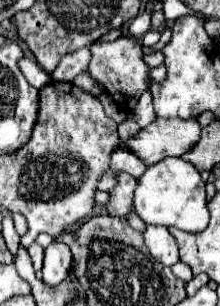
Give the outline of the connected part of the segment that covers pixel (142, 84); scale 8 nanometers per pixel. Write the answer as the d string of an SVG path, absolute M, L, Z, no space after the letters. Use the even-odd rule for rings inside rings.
M121 36L115 42L93 42L89 46L91 50L91 60L87 64L87 72L91 74L91 78L97 80L99 86L105 88L107 94L111 94L111 98L127 108L129 98L139 98L143 94L143 90L149 88L151 78L149 74L149 66L143 62L143 54L141 54L141 44L137 42L137 38L133 36Z

